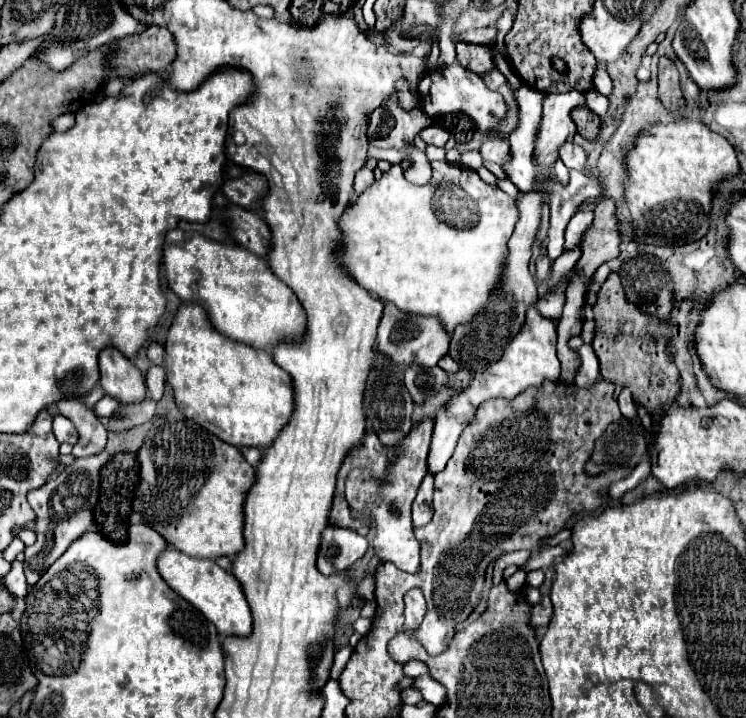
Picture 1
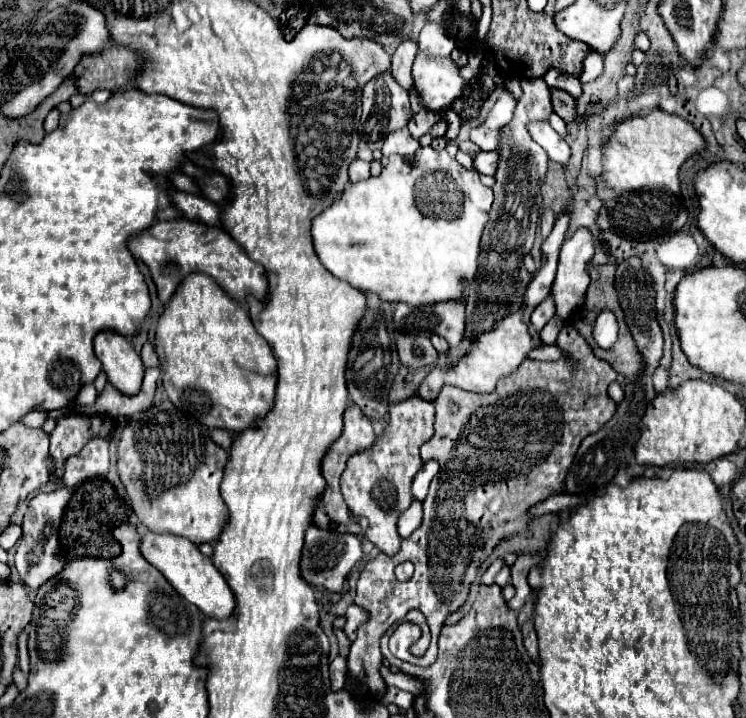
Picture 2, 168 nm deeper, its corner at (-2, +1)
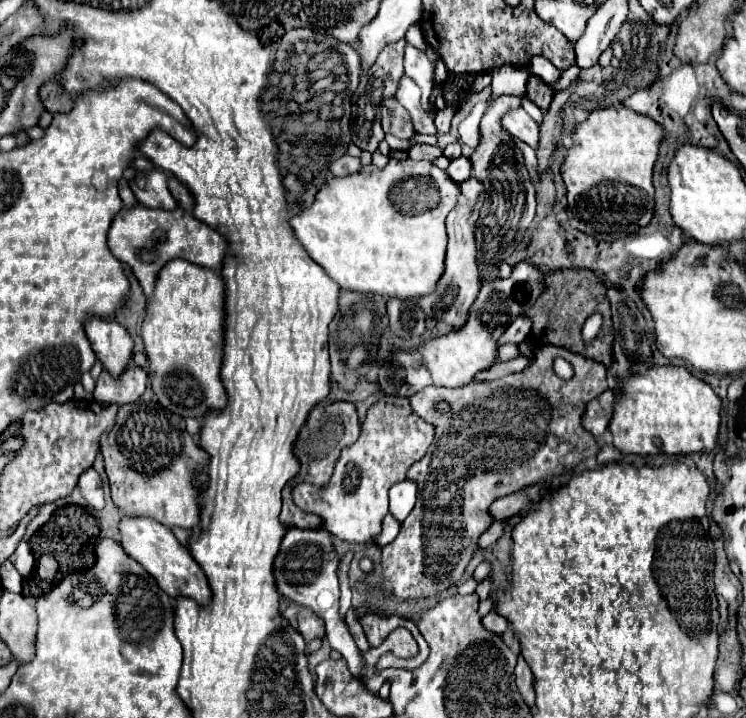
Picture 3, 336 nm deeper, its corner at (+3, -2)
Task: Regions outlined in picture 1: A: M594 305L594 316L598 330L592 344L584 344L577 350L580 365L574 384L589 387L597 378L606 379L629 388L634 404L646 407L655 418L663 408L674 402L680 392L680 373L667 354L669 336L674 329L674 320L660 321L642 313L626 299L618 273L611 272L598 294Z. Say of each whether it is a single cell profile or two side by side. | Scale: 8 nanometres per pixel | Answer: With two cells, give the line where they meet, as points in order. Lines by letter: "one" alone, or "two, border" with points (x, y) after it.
A: two, border (592, 344), (597, 361), (600, 377)

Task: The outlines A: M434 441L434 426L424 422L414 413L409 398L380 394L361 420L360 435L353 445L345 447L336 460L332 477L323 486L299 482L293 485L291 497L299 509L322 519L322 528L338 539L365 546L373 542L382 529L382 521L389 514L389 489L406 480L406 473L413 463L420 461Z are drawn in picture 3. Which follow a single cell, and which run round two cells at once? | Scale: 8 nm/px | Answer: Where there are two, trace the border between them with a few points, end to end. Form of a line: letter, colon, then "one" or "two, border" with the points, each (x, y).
A: one

